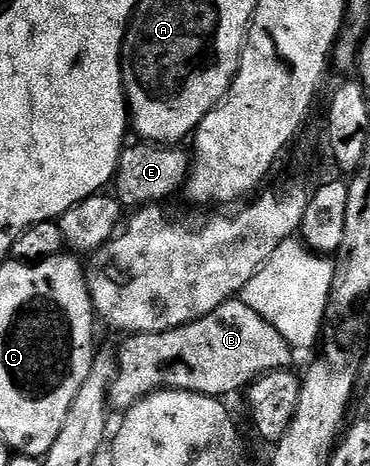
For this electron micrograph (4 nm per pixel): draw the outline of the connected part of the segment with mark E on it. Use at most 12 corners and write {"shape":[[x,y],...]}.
{"shape":[[175,144],[124,145],[113,194],[127,208],[182,191],[192,155]]}

